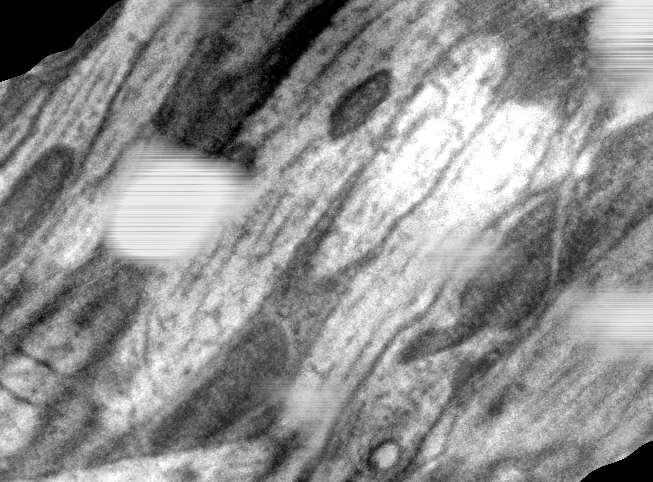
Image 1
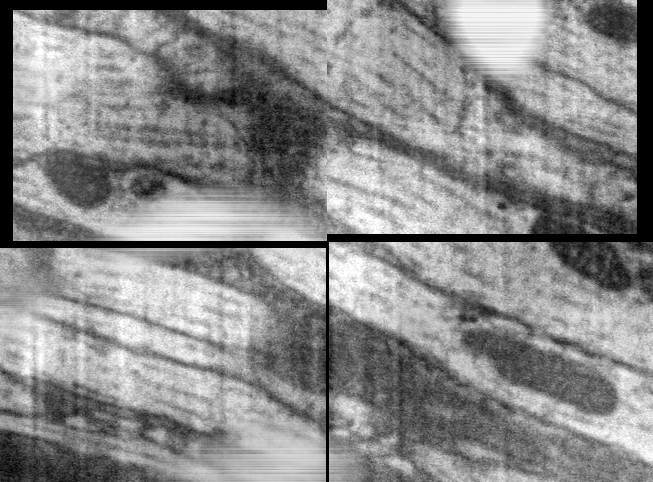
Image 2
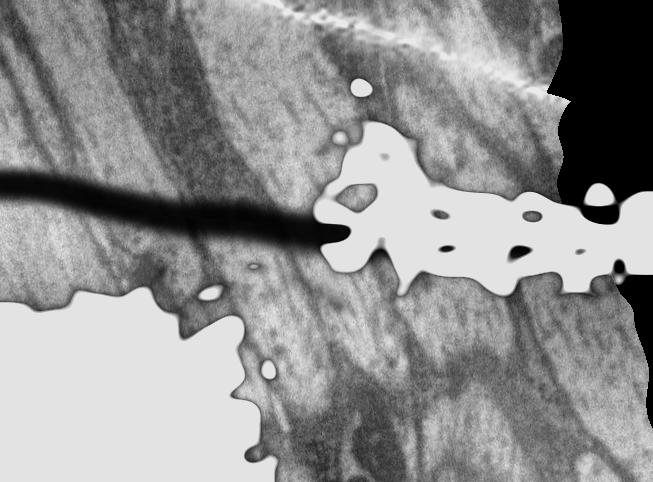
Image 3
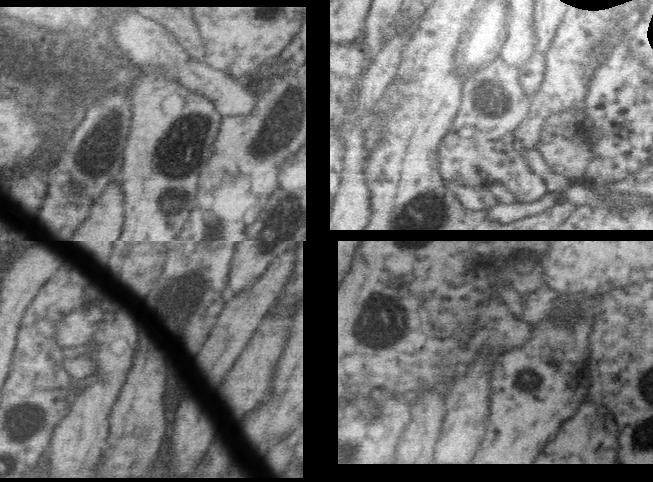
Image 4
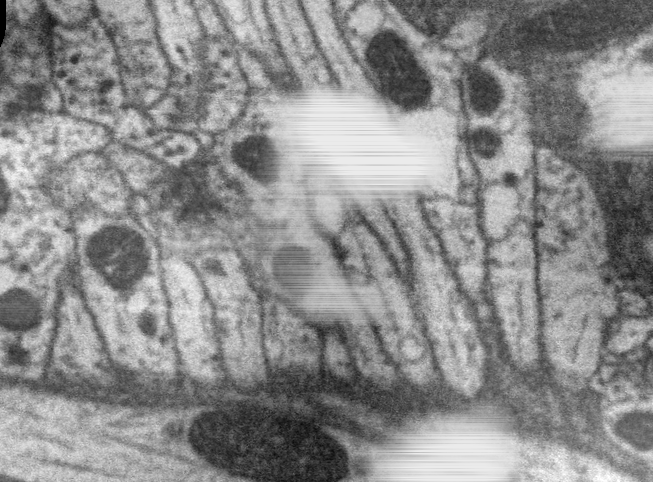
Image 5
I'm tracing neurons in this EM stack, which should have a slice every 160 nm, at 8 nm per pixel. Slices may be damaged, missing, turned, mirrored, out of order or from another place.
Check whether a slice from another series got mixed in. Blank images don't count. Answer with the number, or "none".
none

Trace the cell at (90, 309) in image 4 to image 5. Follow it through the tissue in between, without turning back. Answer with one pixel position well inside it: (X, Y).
(624, 334)

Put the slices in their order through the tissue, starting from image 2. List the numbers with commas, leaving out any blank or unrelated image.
2, 3, 1, 5, 4

